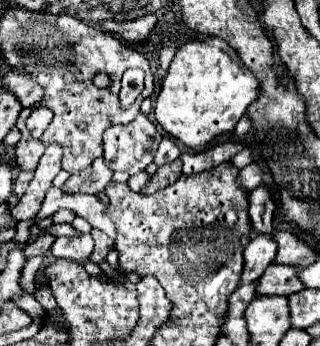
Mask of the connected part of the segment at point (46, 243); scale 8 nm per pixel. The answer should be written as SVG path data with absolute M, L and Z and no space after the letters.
M41 233L35 241L31 241L31 243L23 249L25 261L27 261L27 259L31 259L31 257L35 257L35 255L45 255L45 253L51 249L53 241L55 241L55 237L53 237L53 235L49 235L49 233Z

